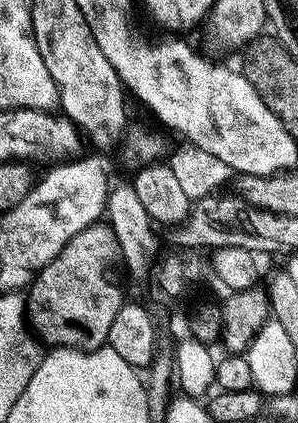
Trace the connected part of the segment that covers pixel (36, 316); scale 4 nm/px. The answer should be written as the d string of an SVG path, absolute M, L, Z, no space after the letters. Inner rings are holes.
M98 222L87 226L87 230L79 230L79 234L39 270L27 289L27 324L36 339L49 346L80 348L83 352L106 347L111 321L127 300L120 286L112 280L113 263L118 260L117 239L108 223Z

